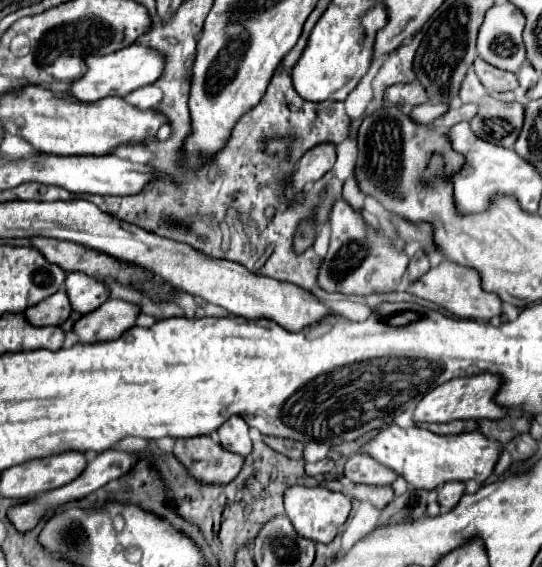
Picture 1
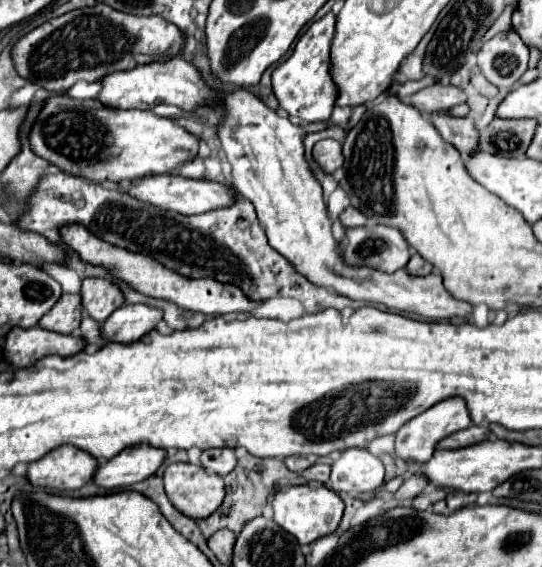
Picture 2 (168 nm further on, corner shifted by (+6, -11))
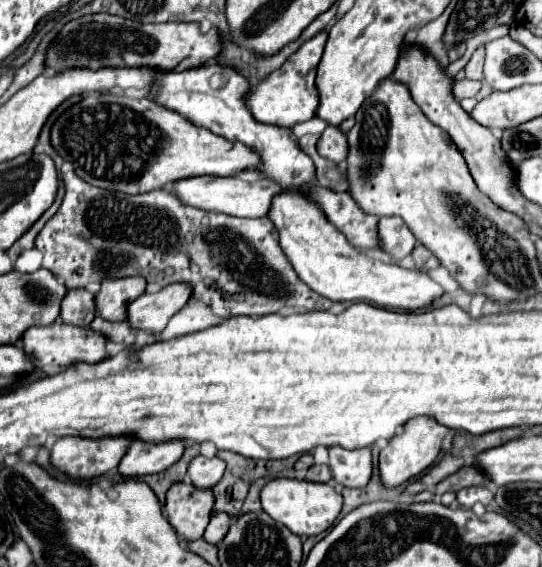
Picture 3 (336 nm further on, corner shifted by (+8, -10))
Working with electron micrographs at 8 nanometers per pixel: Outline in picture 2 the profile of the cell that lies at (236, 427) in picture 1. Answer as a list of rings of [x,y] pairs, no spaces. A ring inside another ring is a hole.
[[[224,447],[224,449],[206,449],[206,451],[202,451],[200,465],[206,467],[206,471],[212,471],[216,475],[226,477],[236,465],[234,449],[228,449],[228,447]]]

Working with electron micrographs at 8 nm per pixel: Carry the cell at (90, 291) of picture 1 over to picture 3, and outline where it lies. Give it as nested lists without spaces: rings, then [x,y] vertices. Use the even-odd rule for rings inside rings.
[[[104,278],[100,282],[100,290],[96,292],[96,312],[104,320],[122,322],[126,320],[126,306],[136,296],[144,294],[146,282],[144,278]]]

